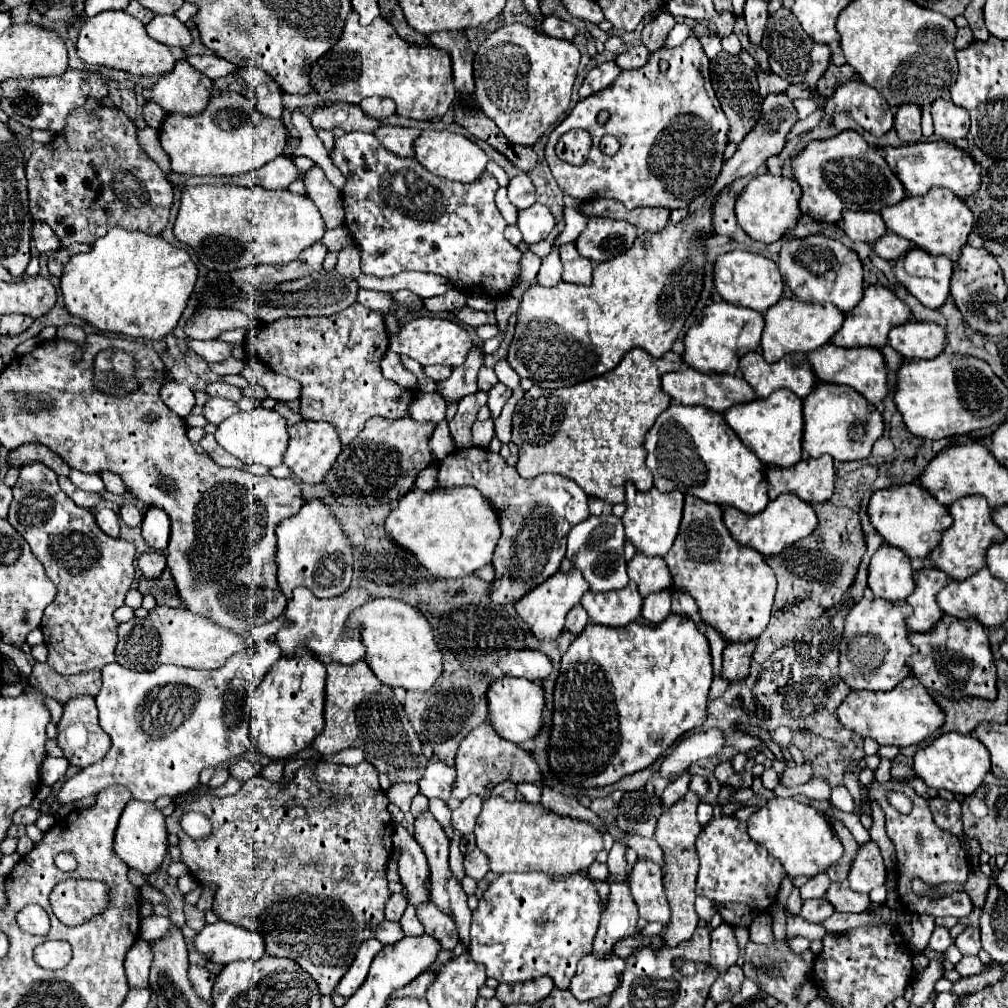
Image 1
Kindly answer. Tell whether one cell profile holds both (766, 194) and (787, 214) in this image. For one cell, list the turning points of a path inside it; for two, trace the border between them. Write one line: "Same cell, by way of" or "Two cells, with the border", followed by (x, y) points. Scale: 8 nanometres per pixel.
Same cell, by way of (781, 199)

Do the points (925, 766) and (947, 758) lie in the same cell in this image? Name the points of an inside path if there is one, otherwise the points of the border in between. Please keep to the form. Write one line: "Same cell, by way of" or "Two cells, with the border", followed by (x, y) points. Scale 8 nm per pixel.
Same cell, by way of (936, 762)

